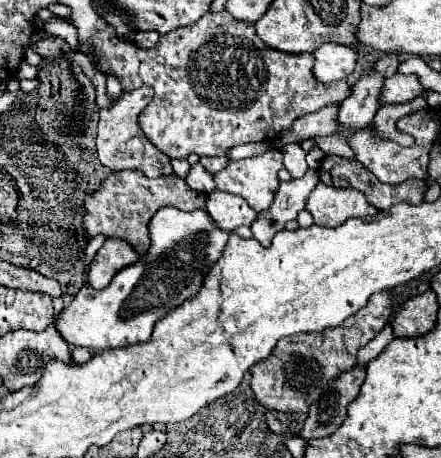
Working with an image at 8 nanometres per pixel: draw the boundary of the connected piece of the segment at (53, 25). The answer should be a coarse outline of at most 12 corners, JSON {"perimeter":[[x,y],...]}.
{"perimeter":[[49,19],[45,33],[77,43],[77,29],[67,19]]}

